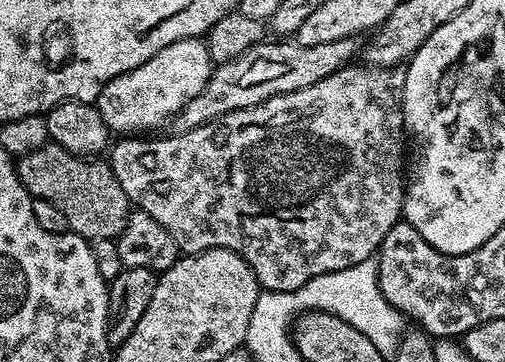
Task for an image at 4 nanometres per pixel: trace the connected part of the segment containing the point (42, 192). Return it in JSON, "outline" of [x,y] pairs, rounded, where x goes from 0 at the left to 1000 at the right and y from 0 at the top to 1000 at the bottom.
{"outline":[[[95,395],[83,401],[73,417],[57,417],[50,431],[36,436],[34,464],[42,506],[61,530],[63,547],[89,550],[105,561],[105,572],[115,572],[129,591],[135,635],[156,655],[170,655],[180,666],[210,655],[230,663],[246,635],[248,616],[253,613],[253,594],[263,583],[259,555],[248,539],[240,506],[224,483],[218,453],[210,442],[166,439],[129,417],[119,401]]]}

